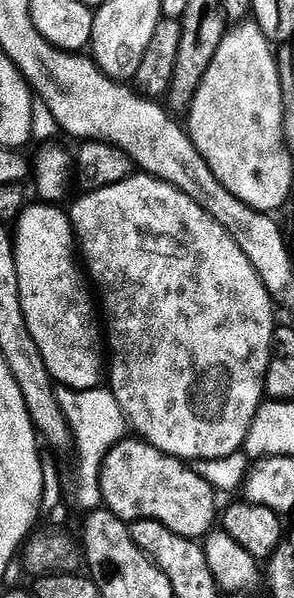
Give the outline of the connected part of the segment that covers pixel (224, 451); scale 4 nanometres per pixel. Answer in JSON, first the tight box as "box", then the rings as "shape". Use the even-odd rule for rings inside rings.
{"box":[69,173,277,464],"shape":[[[132,173],[119,183],[92,190],[82,196],[84,198],[77,199],[69,206],[71,227],[75,230],[75,241],[81,251],[86,273],[97,291],[97,298],[105,315],[105,342],[109,347],[109,389],[114,394],[117,404],[121,404],[123,414],[133,427],[134,433],[142,441],[180,460],[202,460],[211,464],[219,457],[238,455],[244,449],[255,414],[265,401],[263,381],[271,363],[277,325],[275,310],[271,307],[272,296],[254,270],[253,264],[246,259],[244,252],[241,252],[234,237],[205,208],[199,207],[177,187],[170,186],[169,183],[147,173]]]}

